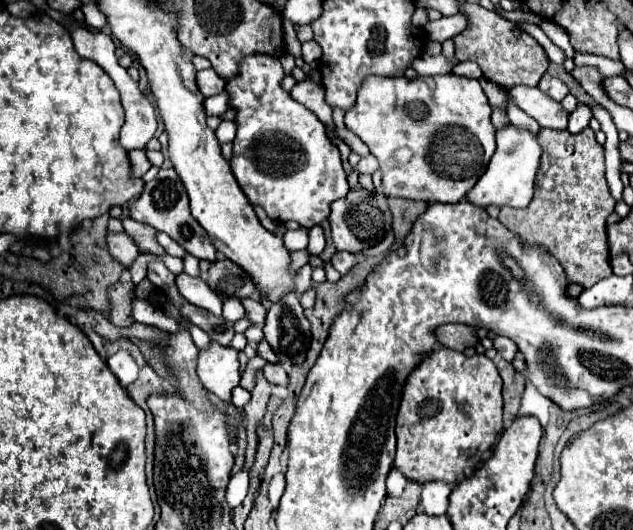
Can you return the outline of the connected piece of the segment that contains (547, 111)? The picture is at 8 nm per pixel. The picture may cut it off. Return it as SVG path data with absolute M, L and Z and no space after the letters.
M513 87L509 89L513 101L517 107L521 107L527 115L531 115L541 127L549 129L567 129L569 113L561 107L561 103L555 103L549 95L543 95L539 87Z

